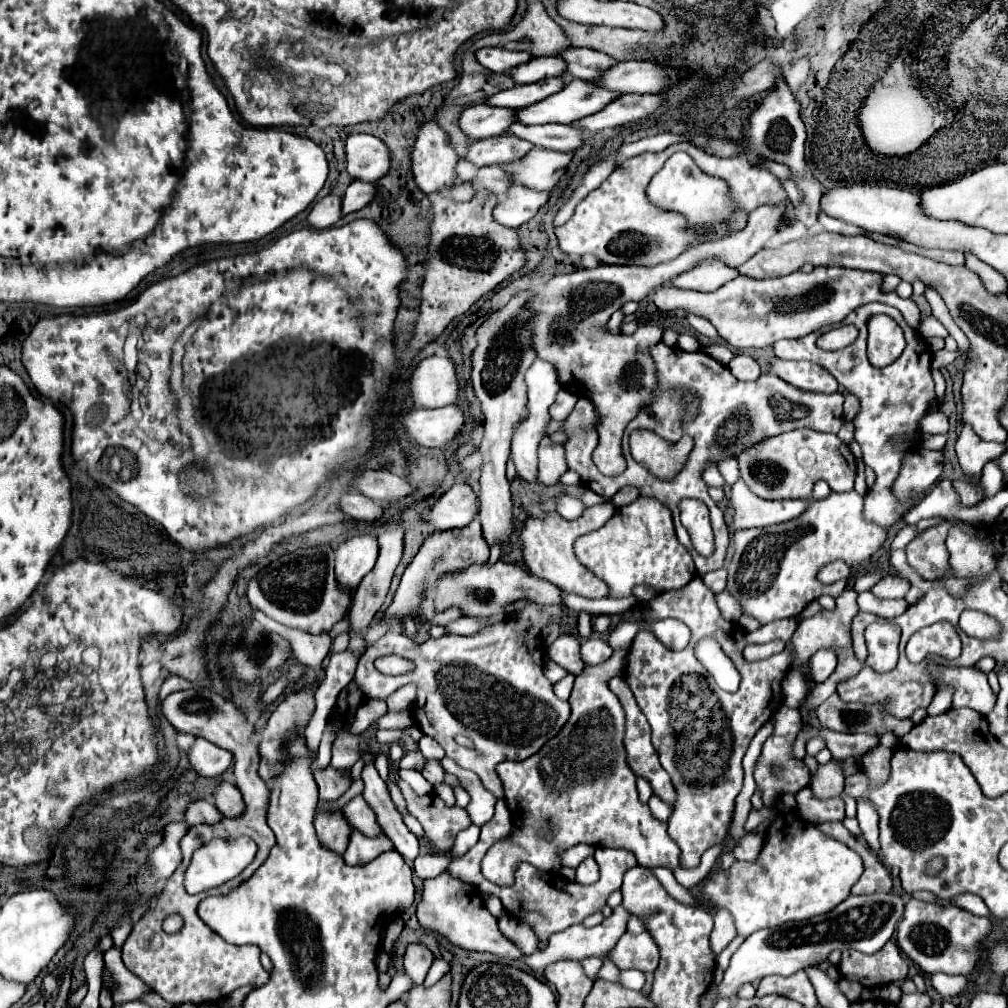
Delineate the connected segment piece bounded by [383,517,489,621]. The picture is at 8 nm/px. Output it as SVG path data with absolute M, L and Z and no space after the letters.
M475 517L463 529L447 531L447 533L431 533L425 539L423 547L419 549L419 553L415 555L415 559L407 565L407 569L405 569L405 573L401 577L401 585L399 585L399 589L395 593L395 599L389 605L383 621L387 621L387 619L401 619L405 615L411 615L411 611L417 609L419 603L421 603L421 593L427 591L427 589L433 589L435 587L435 581L443 573L465 569L471 563L485 563L487 559L489 559L489 545L487 545L487 541L483 537L479 517Z

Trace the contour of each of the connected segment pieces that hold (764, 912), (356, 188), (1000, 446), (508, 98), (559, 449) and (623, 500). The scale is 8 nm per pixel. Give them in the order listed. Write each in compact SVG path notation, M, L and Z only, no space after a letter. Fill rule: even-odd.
M785 809L767 827L759 859L755 863L735 861L727 871L717 869L709 873L709 877L701 885L701 901L717 911L727 909L733 915L737 935L747 937L759 929L779 927L781 923L801 921L831 911L841 901L845 901L845 897L849 897L851 887L859 881L861 873L863 873L863 861L855 851L851 851L847 845L839 843L837 839L831 839L823 831L817 831L817 825L803 821L795 809Z
M353 181L341 199L341 215L349 215L353 211L363 209L373 197L375 197L375 185L373 183Z
M963 425L961 435L955 443L955 451L957 451L957 459L961 469L965 471L967 477L977 479L983 465L991 459L997 459L1005 453L1005 443L991 443L991 441L983 441L979 439L969 425Z
M549 77L549 79L541 79L537 83L531 83L531 85L515 85L511 89L499 91L497 95L491 95L489 99L485 99L485 103L497 105L497 107L519 109L519 107L529 107L561 89L563 89L563 81L557 77ZM495 101L499 101L499 103L495 103Z
M549 437L541 441L539 447L539 473L537 473L537 483L543 485L555 485L559 477L567 471L565 463L565 451L563 445L553 443Z
M627 485L627 487L621 487L621 491L617 491L611 501L615 507L623 507L623 505L633 503L633 499L637 499L637 497L639 497L639 489L633 485Z

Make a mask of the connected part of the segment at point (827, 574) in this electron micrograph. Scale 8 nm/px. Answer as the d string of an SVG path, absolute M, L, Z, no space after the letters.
M841 559L833 561L833 563L827 563L827 567L823 567L817 575L817 578L824 584L831 584L840 579L849 579L851 577L851 567Z

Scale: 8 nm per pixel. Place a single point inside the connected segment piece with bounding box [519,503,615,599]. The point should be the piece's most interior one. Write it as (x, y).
(547, 543)

